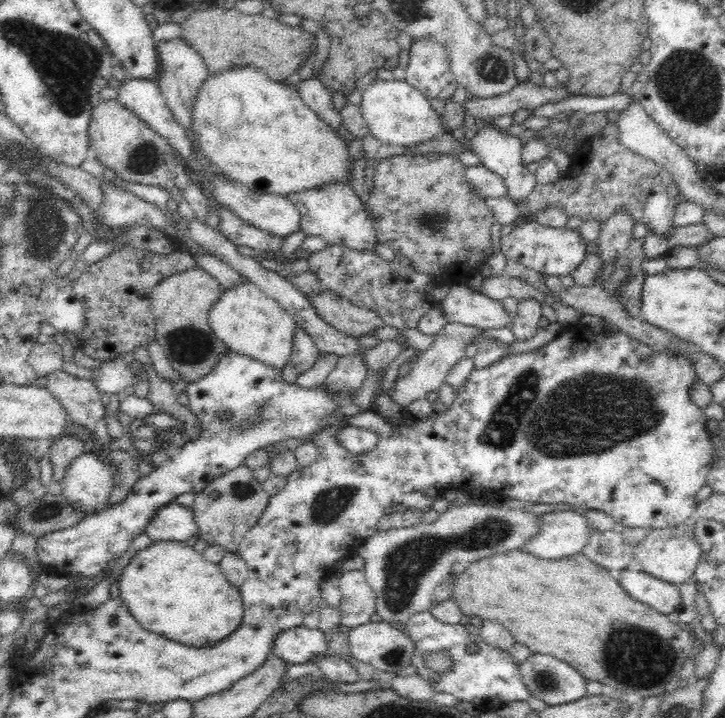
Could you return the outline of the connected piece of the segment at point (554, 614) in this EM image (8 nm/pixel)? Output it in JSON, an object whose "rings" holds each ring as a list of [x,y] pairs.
{"rings":[[[522,549],[494,553],[493,555],[465,565],[465,569],[461,573],[454,573],[453,583],[451,585],[451,599],[460,607],[463,615],[465,614],[469,617],[478,616],[478,618],[482,618],[482,620],[491,620],[492,622],[502,624],[502,626],[506,626],[506,630],[512,634],[515,643],[528,646],[532,653],[552,654],[554,658],[558,658],[560,661],[564,660],[564,662],[567,662],[567,664],[576,668],[577,672],[584,674],[584,678],[589,682],[597,681],[602,683],[606,690],[627,694],[634,696],[634,698],[654,696],[654,694],[664,696],[666,694],[666,684],[669,682],[672,683],[679,678],[680,671],[684,667],[685,661],[693,658],[698,645],[692,633],[680,629],[680,627],[678,627],[676,623],[672,623],[665,614],[662,614],[657,610],[654,610],[651,606],[648,606],[643,602],[638,602],[638,600],[632,598],[626,593],[624,587],[620,585],[620,581],[618,581],[616,574],[611,573],[609,570],[606,570],[606,568],[592,562],[588,557],[582,555],[581,552],[569,557],[559,558],[558,560],[536,557],[536,555],[522,551]]]}

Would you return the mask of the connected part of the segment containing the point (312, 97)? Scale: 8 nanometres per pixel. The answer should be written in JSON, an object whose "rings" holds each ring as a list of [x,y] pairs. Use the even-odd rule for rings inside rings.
{"rings":[[[312,77],[307,80],[302,79],[297,84],[296,91],[318,117],[324,119],[338,133],[343,133],[341,114],[332,105],[332,91],[322,84],[319,77]]]}

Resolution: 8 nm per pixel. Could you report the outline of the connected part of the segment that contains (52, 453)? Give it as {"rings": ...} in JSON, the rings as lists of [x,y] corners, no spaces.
{"rings":[[[75,435],[57,438],[49,448],[49,459],[53,468],[53,481],[60,482],[70,463],[84,454],[84,442]]]}

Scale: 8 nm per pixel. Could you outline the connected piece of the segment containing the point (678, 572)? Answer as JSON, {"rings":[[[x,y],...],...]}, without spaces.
{"rings":[[[693,520],[666,528],[649,528],[645,537],[633,547],[634,560],[640,564],[641,571],[664,582],[677,586],[686,582],[695,572],[702,556],[702,547],[694,537]]]}

